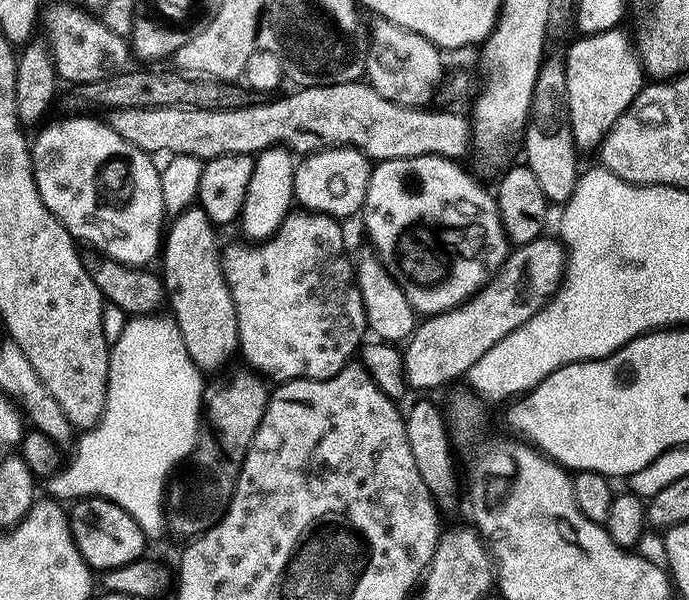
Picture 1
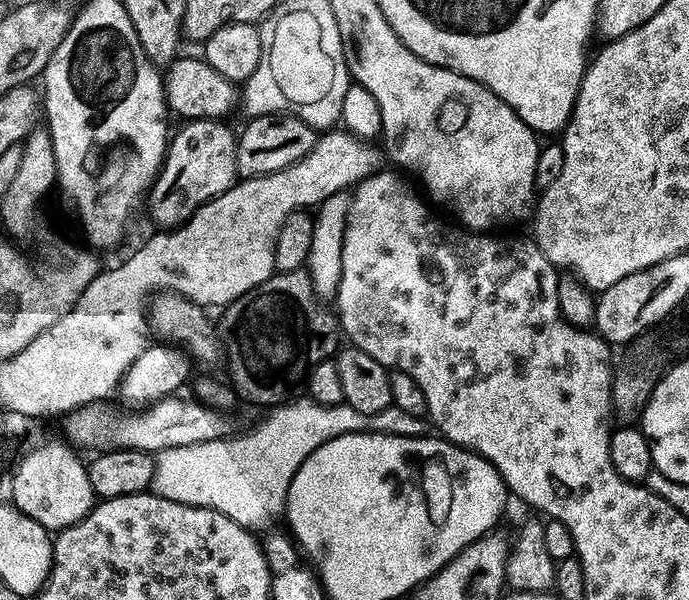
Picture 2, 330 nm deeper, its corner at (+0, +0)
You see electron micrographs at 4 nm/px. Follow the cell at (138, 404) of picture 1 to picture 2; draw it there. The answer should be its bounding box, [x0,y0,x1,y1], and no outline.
[151,394,432,530]

